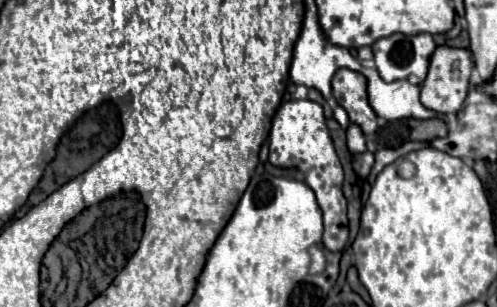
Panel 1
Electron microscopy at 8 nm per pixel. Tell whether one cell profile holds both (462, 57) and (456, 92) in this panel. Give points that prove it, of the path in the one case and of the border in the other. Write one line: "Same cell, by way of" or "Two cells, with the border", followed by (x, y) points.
Same cell, by way of (455, 52), (444, 73), (454, 93)

